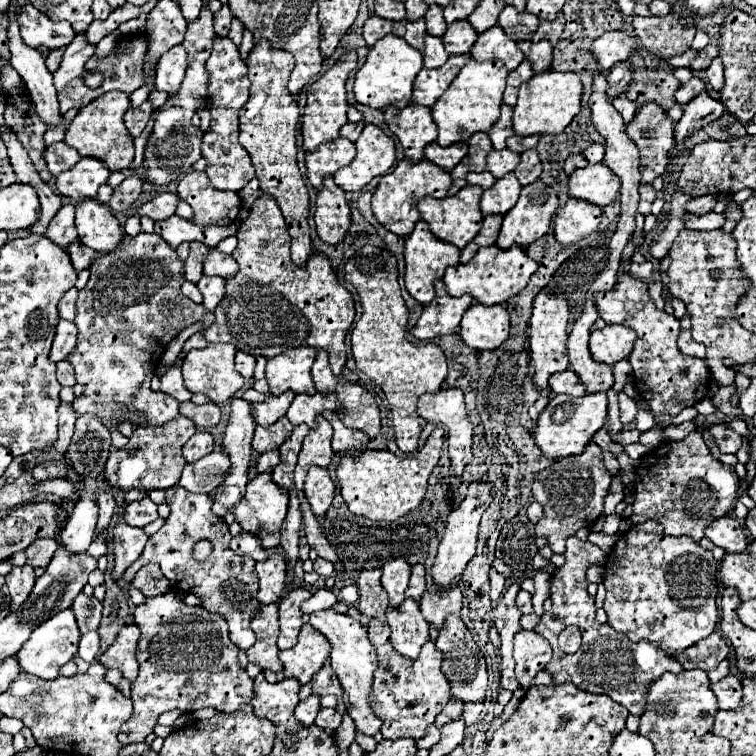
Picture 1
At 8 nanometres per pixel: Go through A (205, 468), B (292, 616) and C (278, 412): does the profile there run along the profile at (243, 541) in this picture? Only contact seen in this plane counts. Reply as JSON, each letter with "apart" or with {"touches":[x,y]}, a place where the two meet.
{"A":"apart","B":"apart","C":"apart"}

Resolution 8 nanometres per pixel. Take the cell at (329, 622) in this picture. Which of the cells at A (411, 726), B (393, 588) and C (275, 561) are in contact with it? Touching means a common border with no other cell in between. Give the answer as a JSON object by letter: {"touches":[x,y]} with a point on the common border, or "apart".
{"A":{"touches":[372,680]},"B":"apart","C":"apart"}

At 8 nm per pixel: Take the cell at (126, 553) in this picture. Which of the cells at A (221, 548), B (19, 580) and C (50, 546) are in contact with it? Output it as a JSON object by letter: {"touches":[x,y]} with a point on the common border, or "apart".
{"A":{"touches":[143,549]},"B":"apart","C":"apart"}

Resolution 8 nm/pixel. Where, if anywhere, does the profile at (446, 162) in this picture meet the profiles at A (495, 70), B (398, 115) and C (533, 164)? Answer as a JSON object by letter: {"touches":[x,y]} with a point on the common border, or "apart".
{"A":{"touches":[449,145]},"B":{"touches":[426,146]},"C":"apart"}

